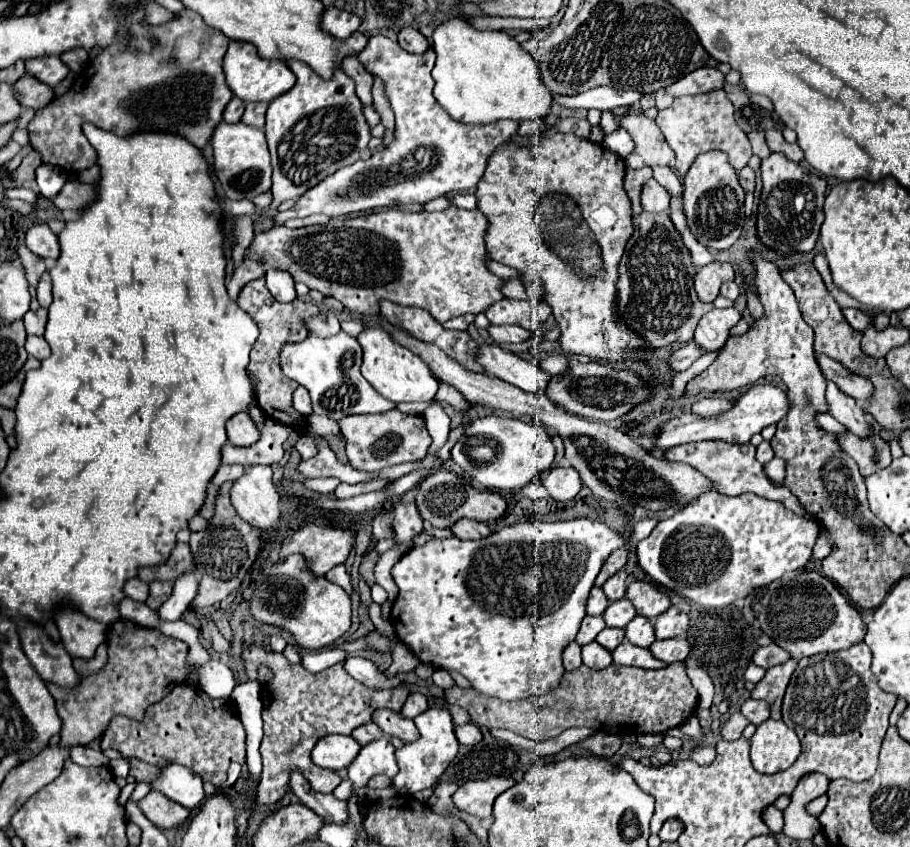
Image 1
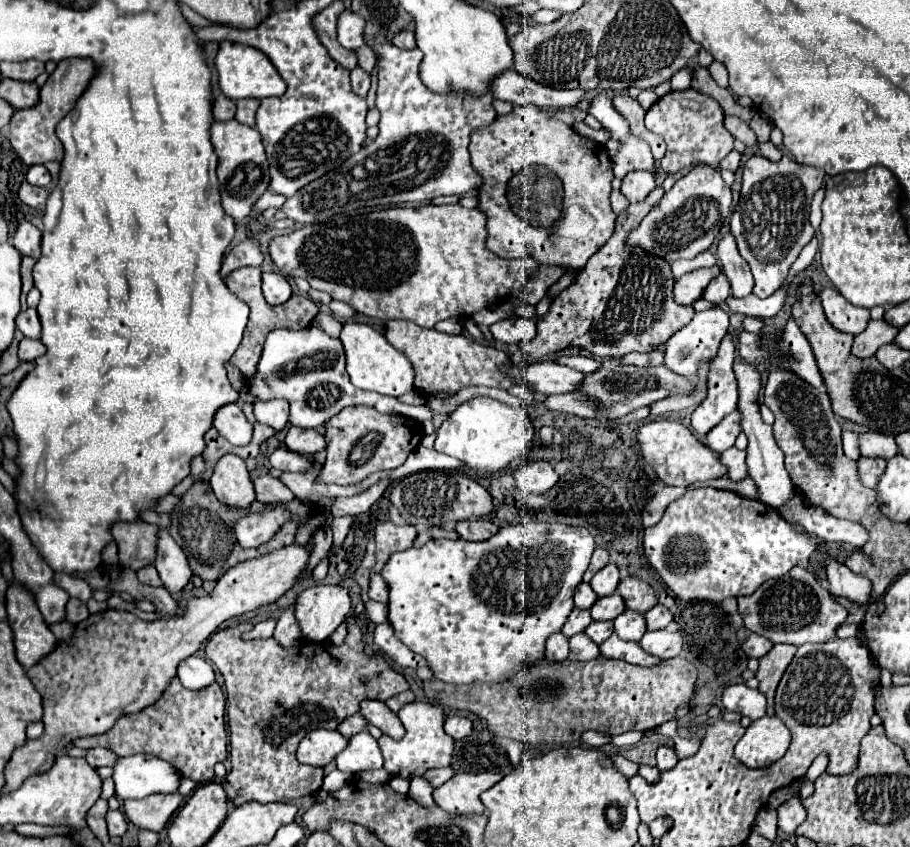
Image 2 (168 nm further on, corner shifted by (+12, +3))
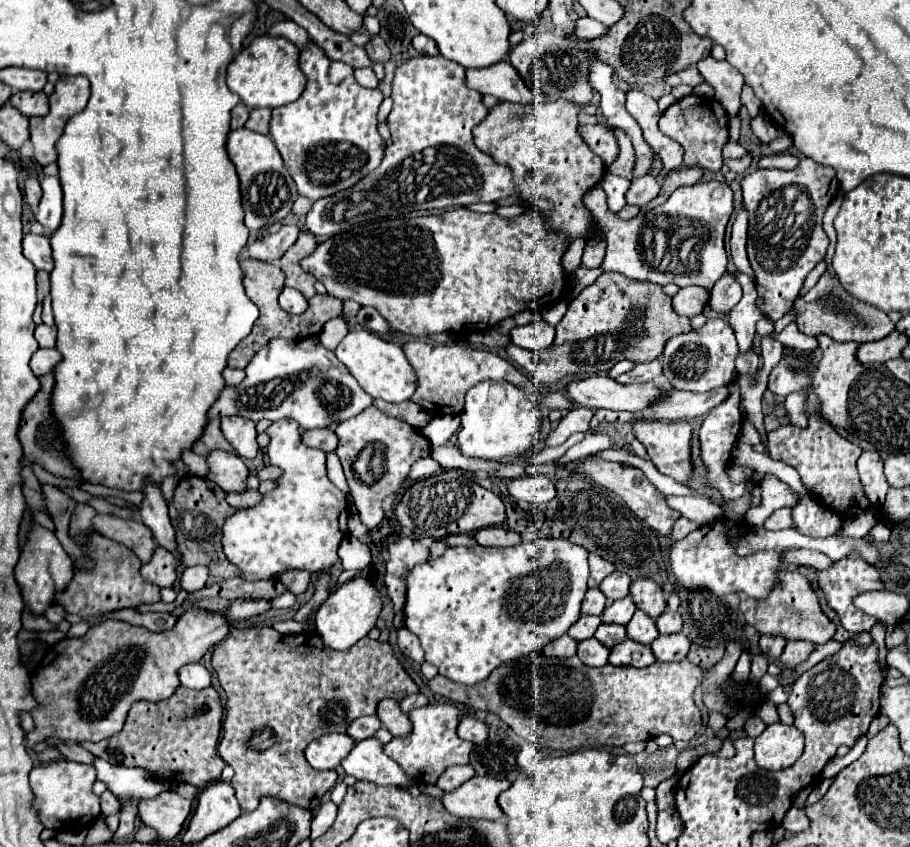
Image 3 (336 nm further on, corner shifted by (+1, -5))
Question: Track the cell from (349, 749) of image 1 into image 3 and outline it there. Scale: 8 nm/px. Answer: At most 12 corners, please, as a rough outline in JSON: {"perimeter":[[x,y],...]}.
{"perimeter":[[325,734],[307,746],[317,770],[335,770],[355,740]]}

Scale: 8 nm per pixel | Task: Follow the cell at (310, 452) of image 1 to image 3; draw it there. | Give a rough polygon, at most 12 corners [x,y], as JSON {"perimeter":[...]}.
{"perimeter":[[307,430],[303,444],[323,452],[337,450],[333,430]]}

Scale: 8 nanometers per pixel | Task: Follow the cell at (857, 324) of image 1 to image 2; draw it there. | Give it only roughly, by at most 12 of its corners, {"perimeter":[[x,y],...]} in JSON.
{"perimeter":[[832,286],[822,288],[826,320],[836,330],[860,334],[870,310],[852,306]]}

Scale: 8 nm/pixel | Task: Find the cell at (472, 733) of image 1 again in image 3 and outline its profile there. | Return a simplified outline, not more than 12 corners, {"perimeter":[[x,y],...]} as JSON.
{"perimeter":[[463,718],[459,738],[473,744],[487,740],[487,726],[481,720]]}

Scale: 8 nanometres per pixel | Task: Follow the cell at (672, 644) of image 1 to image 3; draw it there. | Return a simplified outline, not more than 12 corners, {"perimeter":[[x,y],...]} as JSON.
{"perimeter":[[681,632],[655,638],[651,644],[661,662],[687,658],[689,638]]}

